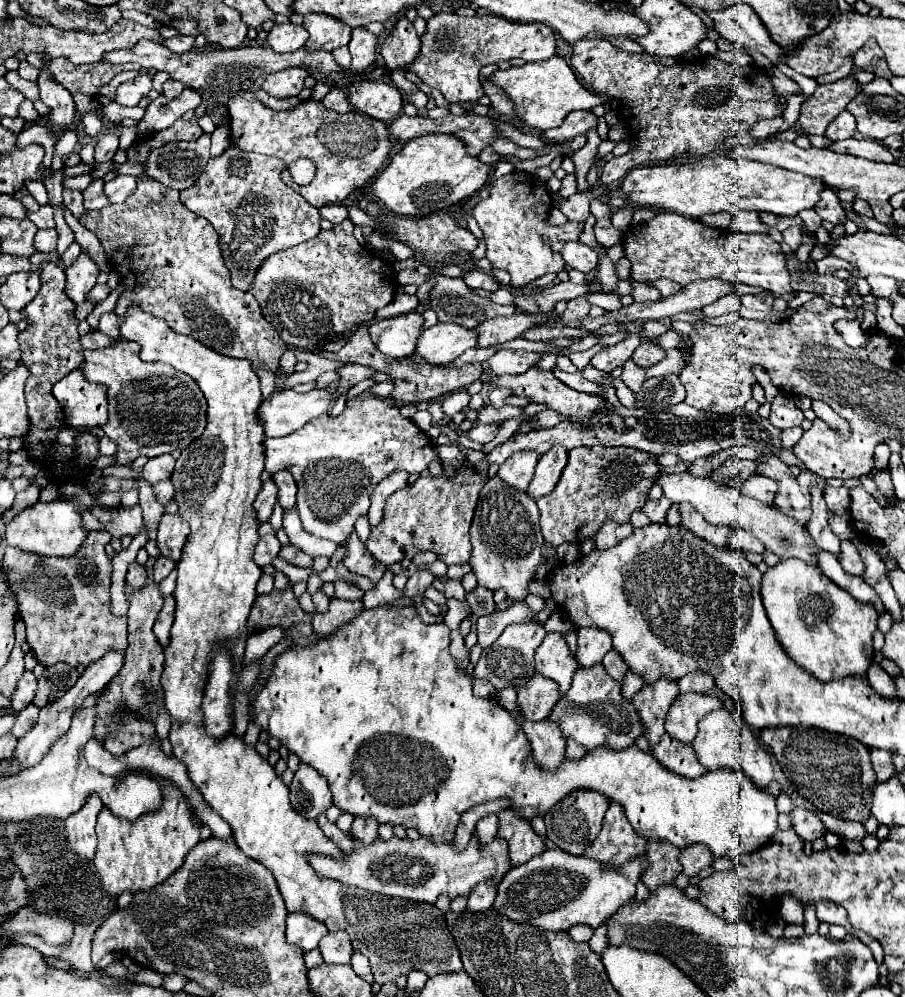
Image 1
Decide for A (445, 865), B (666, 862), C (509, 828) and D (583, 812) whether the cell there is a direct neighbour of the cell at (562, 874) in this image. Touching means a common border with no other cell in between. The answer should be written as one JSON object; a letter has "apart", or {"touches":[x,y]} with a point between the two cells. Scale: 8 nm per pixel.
{"A":{"touches":[504,875]},"B":{"touches":[646,867]},"C":{"touches":[529,860]},"D":{"touches":[569,853]}}

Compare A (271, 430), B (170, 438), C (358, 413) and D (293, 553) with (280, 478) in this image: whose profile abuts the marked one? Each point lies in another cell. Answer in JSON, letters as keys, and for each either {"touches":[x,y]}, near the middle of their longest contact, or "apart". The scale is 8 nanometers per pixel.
{"A":"apart","B":"apart","C":{"touches":[294,482]},"D":"apart"}

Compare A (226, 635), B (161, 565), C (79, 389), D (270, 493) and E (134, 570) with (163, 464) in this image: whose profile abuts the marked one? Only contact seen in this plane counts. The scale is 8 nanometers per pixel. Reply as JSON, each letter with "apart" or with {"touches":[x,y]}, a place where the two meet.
{"A":{"touches":[173,469]},"B":"apart","C":"apart","D":"apart","E":"apart"}

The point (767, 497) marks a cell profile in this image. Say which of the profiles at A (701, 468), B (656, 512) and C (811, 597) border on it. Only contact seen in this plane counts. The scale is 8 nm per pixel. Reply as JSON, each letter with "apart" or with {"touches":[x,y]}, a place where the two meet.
{"A":"apart","B":"apart","C":"apart"}

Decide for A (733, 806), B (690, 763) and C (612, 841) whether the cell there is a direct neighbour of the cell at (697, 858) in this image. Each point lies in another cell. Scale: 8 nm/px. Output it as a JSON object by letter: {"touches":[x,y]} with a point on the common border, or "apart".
{"A":{"touches":[700,843]},"B":"apart","C":"apart"}

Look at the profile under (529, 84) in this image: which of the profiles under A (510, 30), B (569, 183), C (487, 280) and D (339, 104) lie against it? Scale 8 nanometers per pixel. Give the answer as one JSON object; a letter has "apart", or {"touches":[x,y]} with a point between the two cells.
{"A":{"touches":[541,60]},"B":"apart","C":"apart","D":"apart"}

